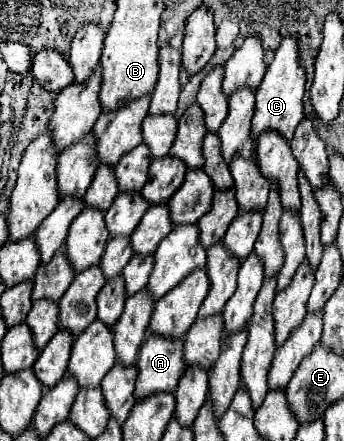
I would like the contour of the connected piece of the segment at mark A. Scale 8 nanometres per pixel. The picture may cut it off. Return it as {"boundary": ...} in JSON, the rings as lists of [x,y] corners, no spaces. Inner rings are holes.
{"boundary":[[[146,336],[146,340],[142,342],[140,348],[140,356],[136,362],[136,370],[138,370],[138,378],[136,378],[136,390],[134,396],[136,400],[160,394],[160,392],[174,392],[178,386],[180,376],[186,370],[186,364],[182,360],[182,340],[168,340],[168,338],[160,338],[160,336]]]}

